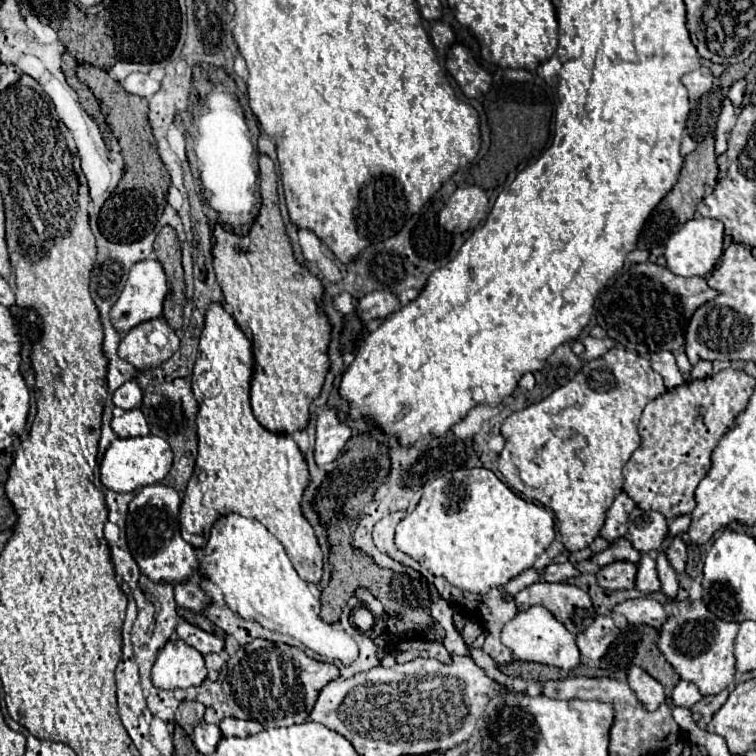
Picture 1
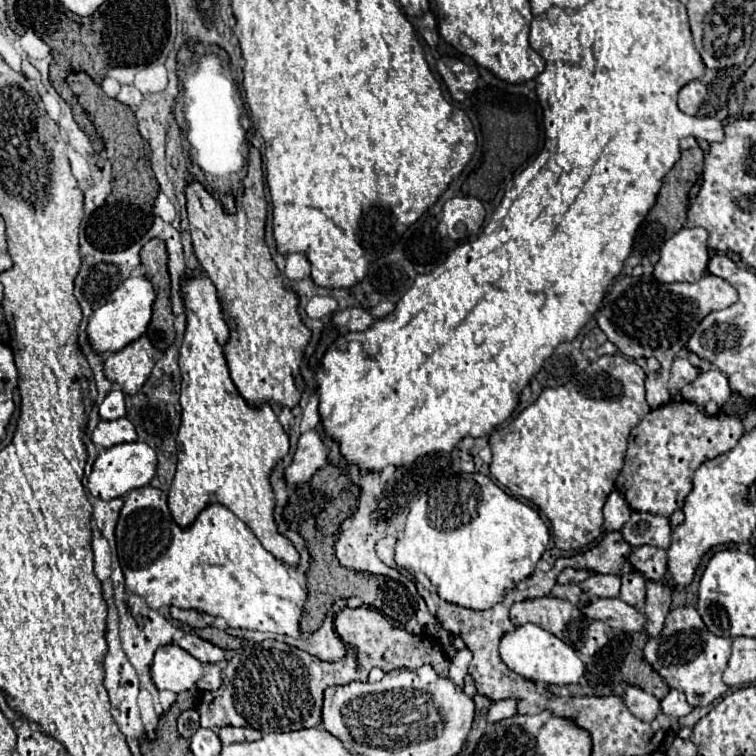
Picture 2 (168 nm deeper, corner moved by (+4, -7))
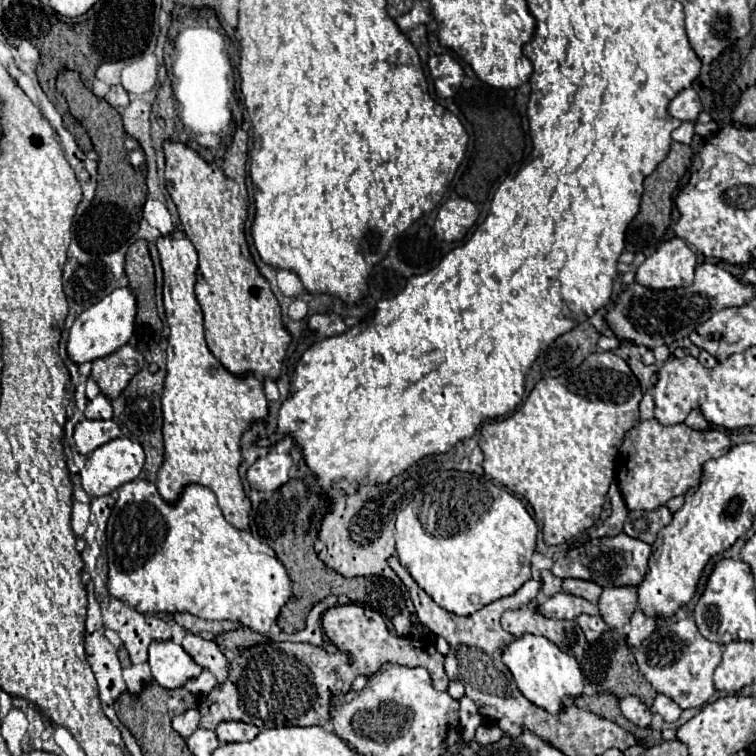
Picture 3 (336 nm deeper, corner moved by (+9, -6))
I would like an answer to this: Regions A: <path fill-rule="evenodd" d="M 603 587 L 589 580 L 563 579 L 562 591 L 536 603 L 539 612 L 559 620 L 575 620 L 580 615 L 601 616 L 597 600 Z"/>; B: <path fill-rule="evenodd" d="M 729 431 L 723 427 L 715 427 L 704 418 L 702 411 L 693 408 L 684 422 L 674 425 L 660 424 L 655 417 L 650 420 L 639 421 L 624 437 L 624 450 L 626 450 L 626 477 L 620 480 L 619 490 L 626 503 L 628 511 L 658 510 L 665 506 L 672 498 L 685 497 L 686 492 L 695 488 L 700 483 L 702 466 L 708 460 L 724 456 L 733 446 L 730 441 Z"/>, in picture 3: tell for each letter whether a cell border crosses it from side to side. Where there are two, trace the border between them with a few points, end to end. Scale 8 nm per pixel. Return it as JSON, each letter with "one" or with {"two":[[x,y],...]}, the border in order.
{"A":{"two":[[562,591],[579,597],[596,603]]},"B":{"two":[[683,423],[693,428],[704,429],[711,427]]}}

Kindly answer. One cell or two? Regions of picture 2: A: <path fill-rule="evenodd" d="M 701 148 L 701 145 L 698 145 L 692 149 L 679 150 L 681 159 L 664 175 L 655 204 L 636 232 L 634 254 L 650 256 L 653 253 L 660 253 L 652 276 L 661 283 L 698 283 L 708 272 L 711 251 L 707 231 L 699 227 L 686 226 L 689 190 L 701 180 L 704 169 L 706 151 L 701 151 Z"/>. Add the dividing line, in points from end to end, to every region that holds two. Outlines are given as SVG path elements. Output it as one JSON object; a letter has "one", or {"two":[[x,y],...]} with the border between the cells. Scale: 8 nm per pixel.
{"A":{"two":[[685,226],[675,232],[660,247],[659,252]]}}

